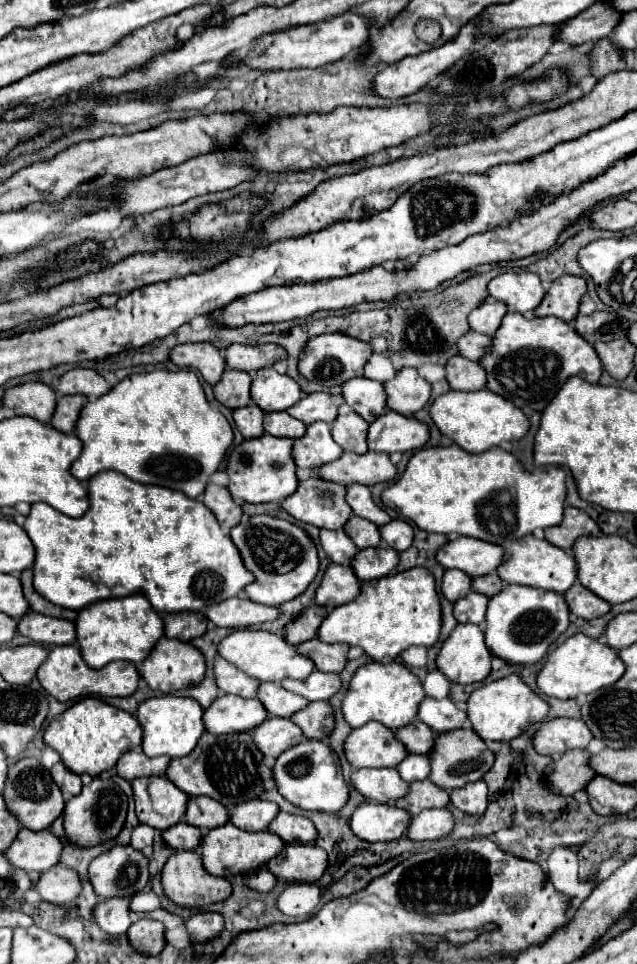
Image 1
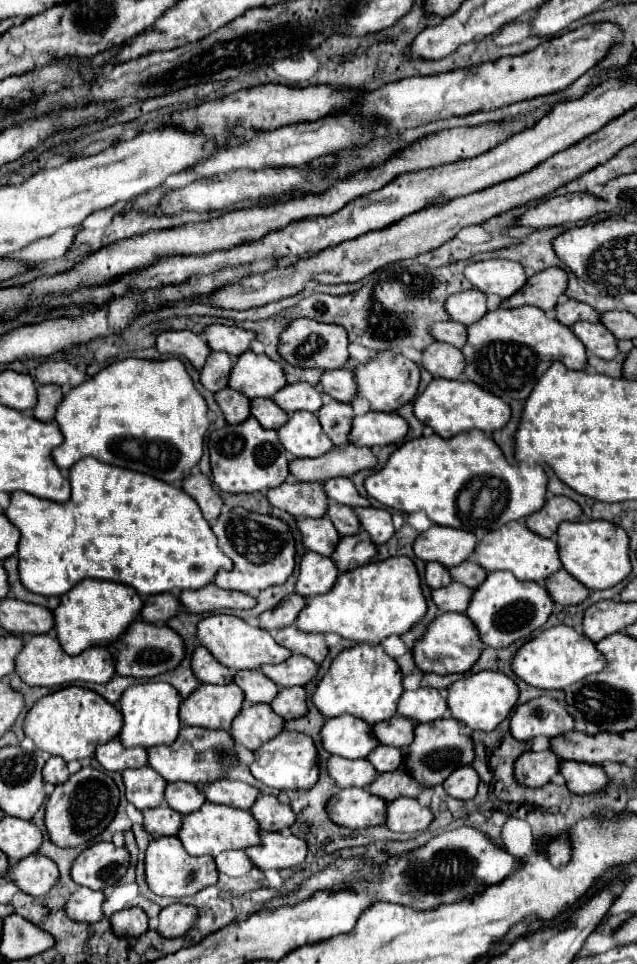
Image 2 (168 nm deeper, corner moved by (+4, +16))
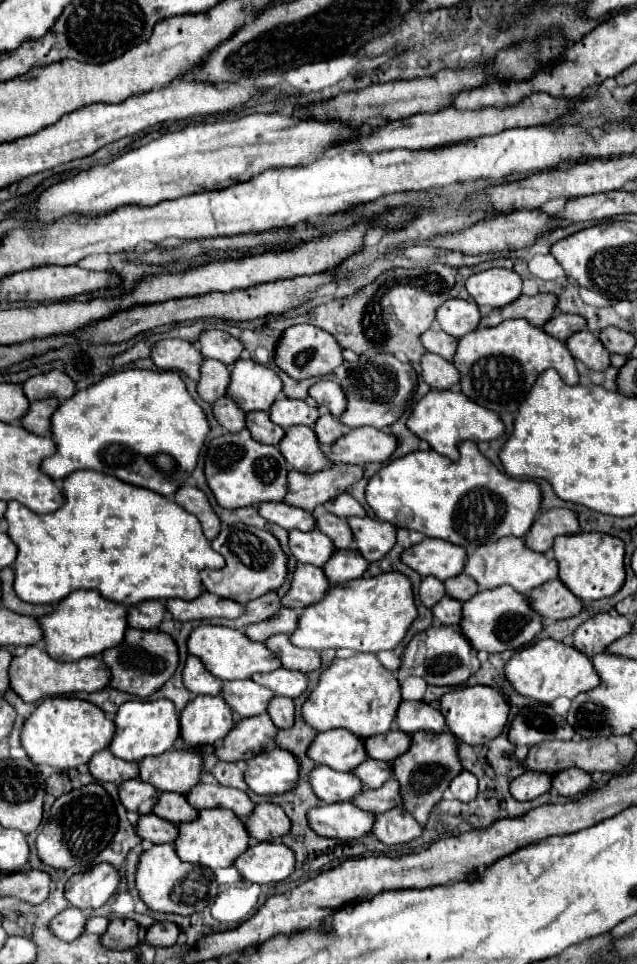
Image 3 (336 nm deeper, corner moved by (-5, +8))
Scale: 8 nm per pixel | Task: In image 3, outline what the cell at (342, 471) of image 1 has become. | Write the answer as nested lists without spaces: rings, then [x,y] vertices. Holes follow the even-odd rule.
[[[332,464],[312,476],[304,472],[288,474],[288,494],[284,502],[312,512],[318,504],[324,504],[338,494],[346,492],[364,476],[364,468],[356,464]]]

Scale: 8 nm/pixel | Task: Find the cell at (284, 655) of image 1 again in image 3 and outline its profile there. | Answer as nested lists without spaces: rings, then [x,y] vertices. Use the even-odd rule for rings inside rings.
[[[198,626],[188,638],[188,652],[198,656],[204,666],[220,680],[244,680],[256,672],[272,672],[282,668],[280,658],[268,652],[268,646],[262,642],[252,642],[244,632],[232,630],[226,626]]]

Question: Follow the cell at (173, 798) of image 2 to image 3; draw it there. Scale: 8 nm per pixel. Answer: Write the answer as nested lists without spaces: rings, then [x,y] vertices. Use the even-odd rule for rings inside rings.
[[[160,792],[160,800],[154,806],[154,814],[158,814],[160,818],[170,820],[174,824],[182,824],[182,822],[196,820],[198,810],[188,804],[188,800],[186,800],[184,794],[178,794],[178,792]]]

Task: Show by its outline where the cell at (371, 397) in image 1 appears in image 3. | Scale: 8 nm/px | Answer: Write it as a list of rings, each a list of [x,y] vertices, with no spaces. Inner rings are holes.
[[[320,380],[316,382],[310,390],[308,390],[310,398],[314,398],[318,404],[328,406],[328,410],[334,416],[342,416],[344,408],[346,408],[346,400],[344,400],[344,390],[340,388],[338,382],[332,380]]]

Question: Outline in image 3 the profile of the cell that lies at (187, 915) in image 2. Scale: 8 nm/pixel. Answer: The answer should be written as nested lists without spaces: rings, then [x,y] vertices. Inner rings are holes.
[[[156,922],[154,926],[148,928],[144,938],[152,946],[174,946],[180,934],[182,934],[182,930],[180,930],[178,924],[174,924],[174,922]]]

